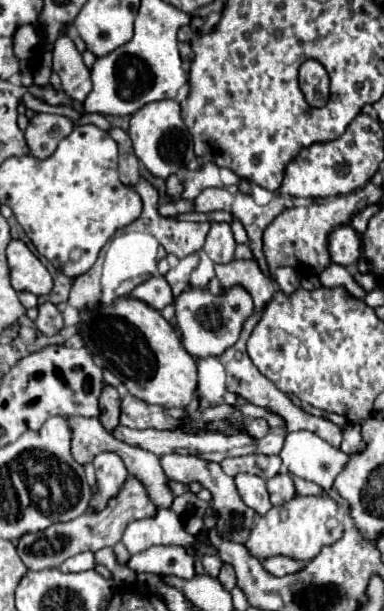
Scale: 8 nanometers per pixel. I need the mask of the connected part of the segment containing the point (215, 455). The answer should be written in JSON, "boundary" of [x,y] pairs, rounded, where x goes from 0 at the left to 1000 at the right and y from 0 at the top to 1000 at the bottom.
{"boundary":[[[305,697],[294,714],[315,723],[331,723],[341,730],[362,730],[372,736],[398,740],[404,746],[430,746],[430,740],[471,740],[471,746],[523,746],[529,753],[576,756],[596,746],[638,746],[638,743],[727,743],[737,733],[737,707],[706,704],[685,717],[659,717],[643,707],[612,707],[612,710],[576,710],[576,707],[487,707],[471,700],[451,704],[409,704],[409,700],[378,700],[378,704],[341,704],[326,697]]]}

